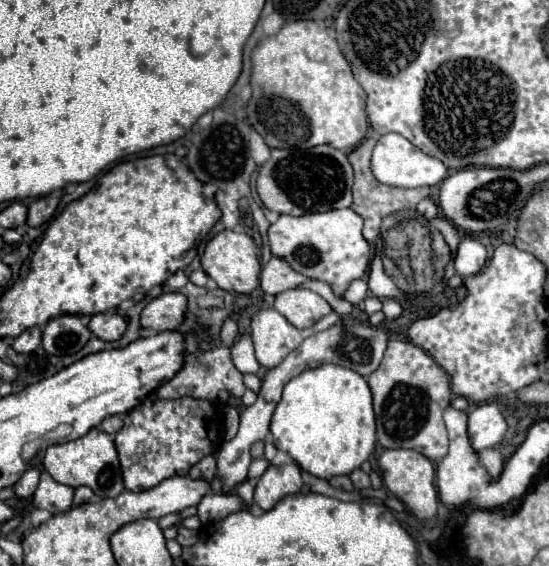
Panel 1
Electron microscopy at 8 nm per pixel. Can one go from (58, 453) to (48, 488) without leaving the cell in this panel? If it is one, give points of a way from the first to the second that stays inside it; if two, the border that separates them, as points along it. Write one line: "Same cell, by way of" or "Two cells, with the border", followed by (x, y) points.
Two cells, with the border (42, 470), (47, 471), (53, 477), (53, 480), (56, 480), (59, 484), (66, 484), (67, 486), (72, 486), (74, 489)

